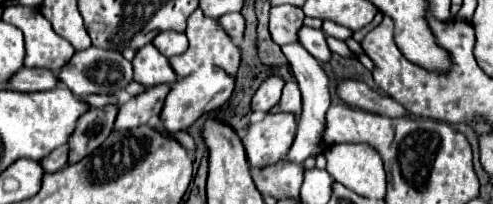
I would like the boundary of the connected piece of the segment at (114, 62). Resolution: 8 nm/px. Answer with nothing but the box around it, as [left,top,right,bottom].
[56,46,132,98]

